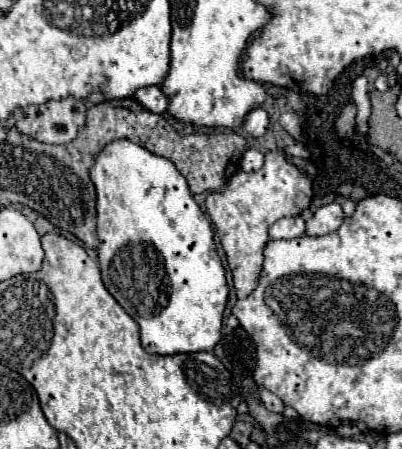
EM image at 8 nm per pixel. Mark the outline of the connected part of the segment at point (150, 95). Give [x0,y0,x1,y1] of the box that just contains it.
[135,87,169,113]

